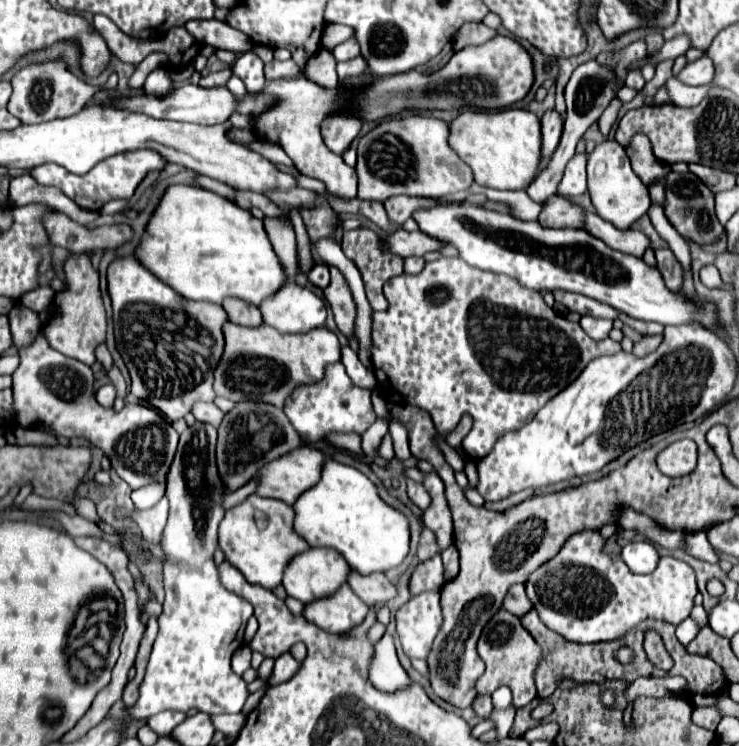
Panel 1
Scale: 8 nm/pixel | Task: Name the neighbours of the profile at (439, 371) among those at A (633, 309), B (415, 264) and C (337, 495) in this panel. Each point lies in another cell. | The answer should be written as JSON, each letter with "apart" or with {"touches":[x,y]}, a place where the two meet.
{"A":{"touches":[498,273]},"B":{"touches":[416,273]},"C":"apart"}

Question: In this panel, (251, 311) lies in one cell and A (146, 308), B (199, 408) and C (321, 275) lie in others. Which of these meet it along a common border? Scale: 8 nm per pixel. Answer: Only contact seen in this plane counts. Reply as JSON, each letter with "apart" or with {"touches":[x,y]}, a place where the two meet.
{"A":{"touches":[225,311]},"B":"apart","C":"apart"}

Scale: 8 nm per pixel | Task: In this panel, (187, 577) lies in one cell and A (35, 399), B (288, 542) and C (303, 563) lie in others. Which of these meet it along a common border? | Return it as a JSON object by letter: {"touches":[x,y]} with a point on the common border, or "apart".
{"A":{"touches":[173,458]},"B":{"touches":[218,528]},"C":"apart"}

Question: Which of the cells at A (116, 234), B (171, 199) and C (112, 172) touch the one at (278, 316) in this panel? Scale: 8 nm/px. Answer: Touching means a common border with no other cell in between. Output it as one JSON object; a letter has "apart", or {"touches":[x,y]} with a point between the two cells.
{"A":"apart","B":{"touches":[271,294]},"C":"apart"}

